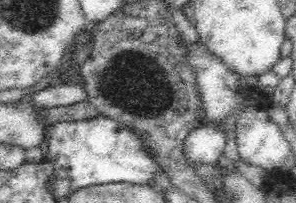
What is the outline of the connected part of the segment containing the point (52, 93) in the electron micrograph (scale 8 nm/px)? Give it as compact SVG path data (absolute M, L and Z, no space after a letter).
M67 82L65 85L47 87L46 89L34 92L31 97L31 104L39 108L73 105L86 100L84 85L75 85Z

